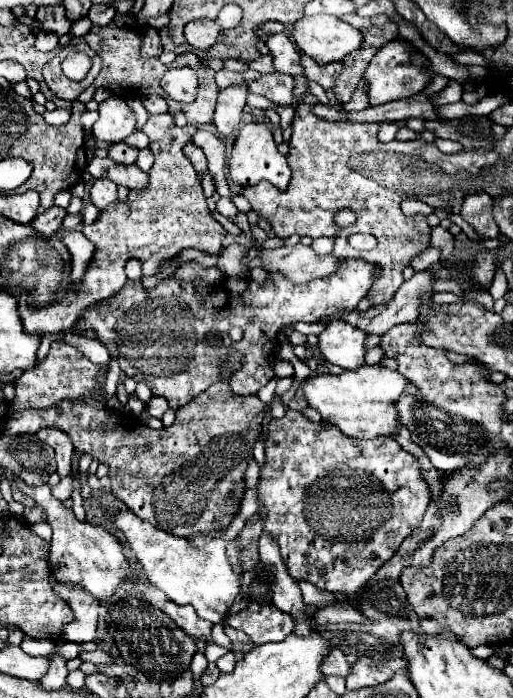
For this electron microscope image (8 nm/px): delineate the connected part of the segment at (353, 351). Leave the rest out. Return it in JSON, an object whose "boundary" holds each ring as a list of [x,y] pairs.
{"boundary":[[[333,318],[319,334],[317,346],[329,364],[341,366],[343,370],[355,370],[363,364],[365,338],[367,334],[361,330],[341,318]]]}

